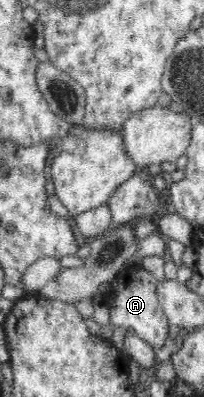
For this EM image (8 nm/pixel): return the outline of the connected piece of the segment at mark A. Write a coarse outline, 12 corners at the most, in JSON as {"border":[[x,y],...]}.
{"border":[[122,266],[104,298],[110,342],[164,345],[170,323],[148,270]]}

